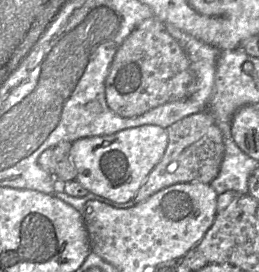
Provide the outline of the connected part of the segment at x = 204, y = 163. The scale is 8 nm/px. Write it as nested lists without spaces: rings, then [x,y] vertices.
[[[208,111],[187,116],[166,128],[168,145],[159,163],[149,173],[134,201],[135,204],[149,198],[156,192],[177,183],[201,182],[210,184],[219,174],[224,156],[223,135]]]

